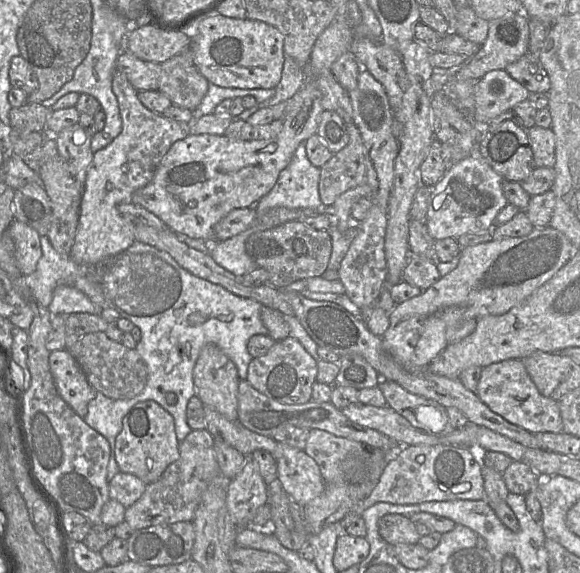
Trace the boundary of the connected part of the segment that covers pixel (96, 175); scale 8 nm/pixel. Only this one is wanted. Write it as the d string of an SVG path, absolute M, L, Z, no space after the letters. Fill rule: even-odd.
M114 70L112 90L122 119L121 133L106 147L94 153L80 204L79 224L70 257L81 265L96 265L125 251L135 242L135 224L118 211L122 202L131 202L133 193L154 177L172 144L190 135L191 124L177 122L147 109L126 76Z

